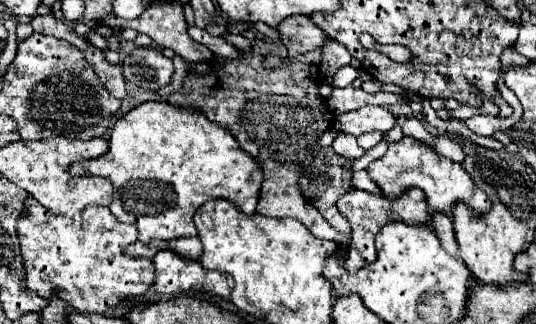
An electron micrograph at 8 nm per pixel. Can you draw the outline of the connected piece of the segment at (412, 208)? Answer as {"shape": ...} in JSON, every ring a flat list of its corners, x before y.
{"shape":[[410,189,406,191,402,197,390,201,386,197,378,197,374,193,366,193,366,191,348,191,346,195,342,195,336,203,338,211,348,219,350,227,352,227,352,239,350,239,350,251,346,253,346,261,344,267,354,273,364,265,370,265,372,261,376,261,376,249,374,249,374,237,376,233,392,221,402,221,406,225,420,225,420,223,430,223,432,215,428,211,428,203,424,197,424,191,420,189]]}

